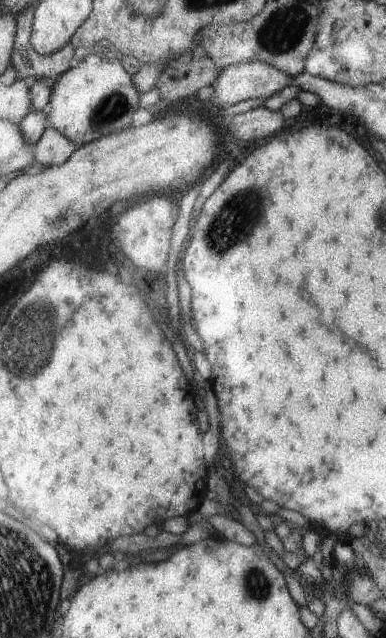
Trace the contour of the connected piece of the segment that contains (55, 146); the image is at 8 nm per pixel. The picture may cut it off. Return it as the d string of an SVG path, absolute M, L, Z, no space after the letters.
M50 126L45 129L42 137L33 147L36 164L40 163L46 167L61 165L78 147L68 137L64 137L60 131Z

